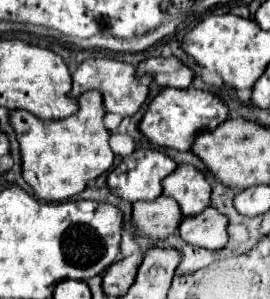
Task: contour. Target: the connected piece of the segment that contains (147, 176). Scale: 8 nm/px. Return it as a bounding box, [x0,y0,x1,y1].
[107,148,177,202]

